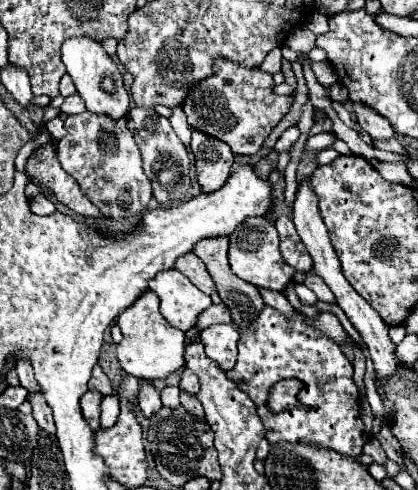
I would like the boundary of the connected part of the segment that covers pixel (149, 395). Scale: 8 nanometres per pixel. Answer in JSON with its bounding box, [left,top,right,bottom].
[138,380,162,418]

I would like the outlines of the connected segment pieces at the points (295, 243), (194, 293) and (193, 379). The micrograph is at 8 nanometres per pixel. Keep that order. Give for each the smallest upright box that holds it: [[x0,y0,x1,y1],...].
[[276,216,312,272],[150,268,212,332],[180,370,198,394]]

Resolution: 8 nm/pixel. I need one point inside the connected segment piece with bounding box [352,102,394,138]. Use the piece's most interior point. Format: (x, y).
(377, 126)

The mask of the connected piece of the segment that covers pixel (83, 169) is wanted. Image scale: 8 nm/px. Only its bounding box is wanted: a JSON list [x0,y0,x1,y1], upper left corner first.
[56,110,152,218]

